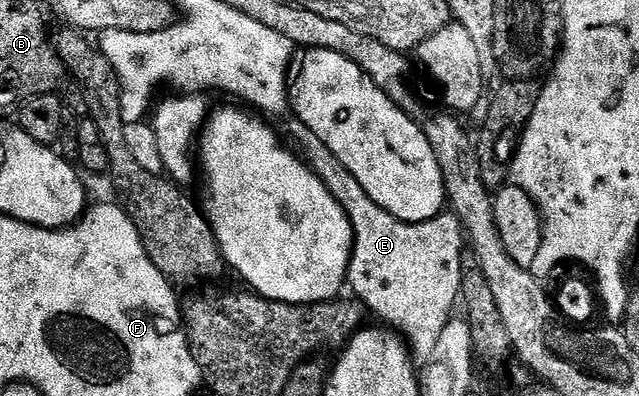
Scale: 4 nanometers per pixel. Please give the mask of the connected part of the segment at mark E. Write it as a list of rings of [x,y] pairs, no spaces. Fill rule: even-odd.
[[[298,124],[296,128],[293,133],[297,140],[296,148],[303,154],[309,168],[331,191],[331,195],[335,195],[335,199],[349,216],[353,228],[353,254],[349,260],[347,278],[348,288],[353,288],[352,296],[368,310],[373,312],[374,309],[386,321],[382,322],[390,330],[400,334],[414,366],[424,367],[431,359],[435,346],[439,344],[443,327],[447,327],[454,316],[453,304],[458,304],[461,295],[461,258],[467,249],[461,220],[449,211],[442,211],[435,219],[414,225],[395,219],[387,211],[383,211],[381,205],[373,202],[363,187],[359,187],[355,175],[351,175],[351,171],[347,171],[347,167],[343,167],[343,163],[339,163],[335,155],[331,155],[327,143],[323,143],[323,139],[319,139],[319,135],[315,135],[309,125]]]

